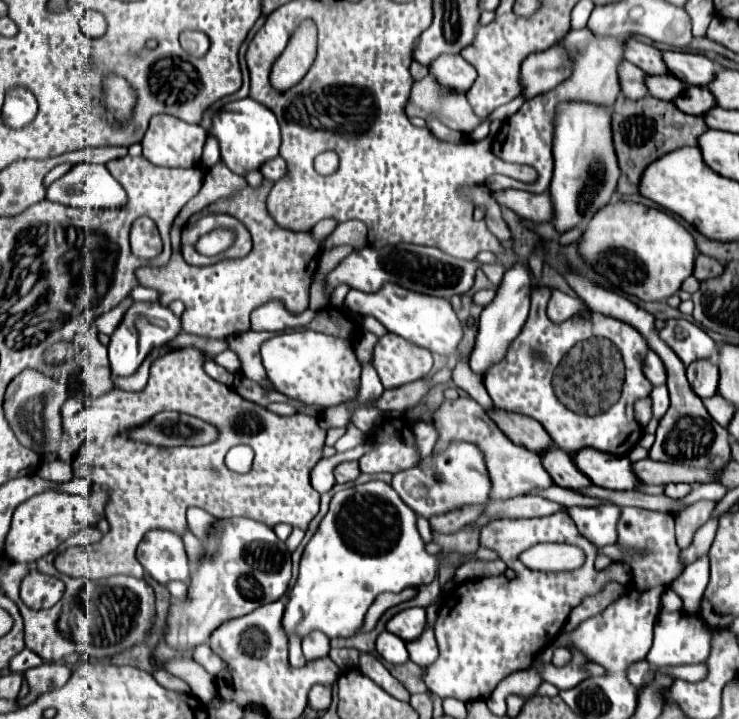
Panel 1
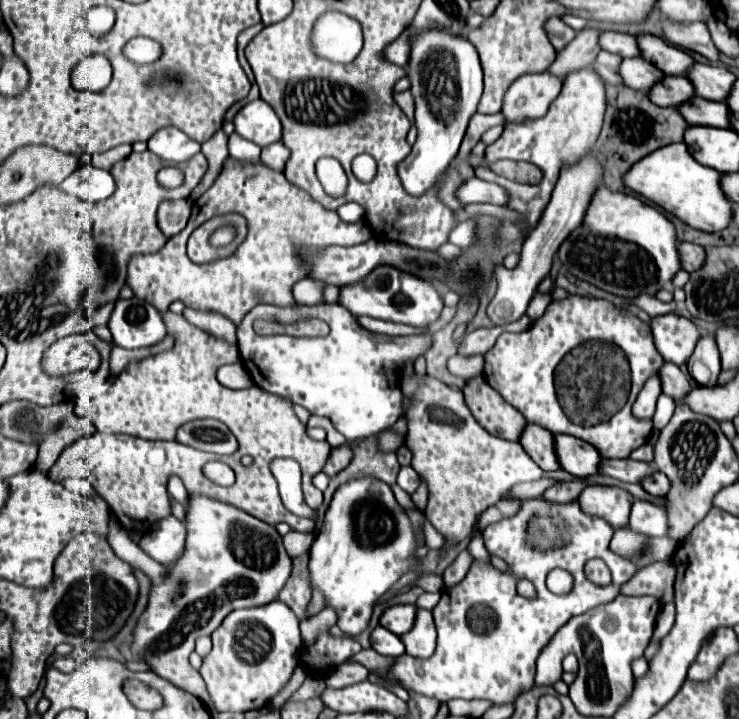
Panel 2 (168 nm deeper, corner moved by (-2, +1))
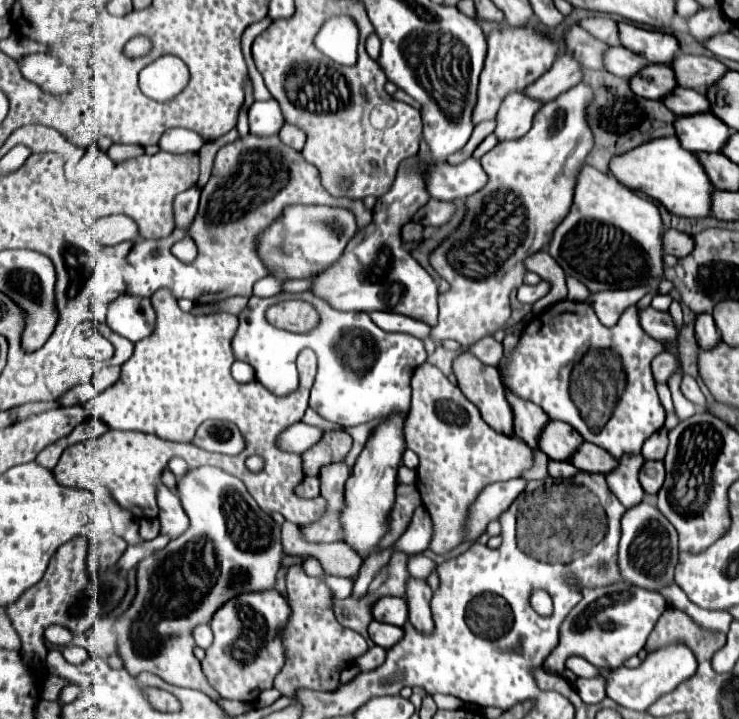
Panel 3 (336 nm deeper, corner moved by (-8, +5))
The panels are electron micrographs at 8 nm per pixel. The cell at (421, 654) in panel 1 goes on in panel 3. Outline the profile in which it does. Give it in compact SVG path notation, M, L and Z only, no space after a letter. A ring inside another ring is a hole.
M410 580L406 582L406 604L408 604L408 620L422 632L432 630L432 612L430 612L432 588L426 580Z

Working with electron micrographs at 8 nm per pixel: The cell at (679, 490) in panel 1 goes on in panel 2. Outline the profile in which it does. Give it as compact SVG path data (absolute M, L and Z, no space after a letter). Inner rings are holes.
M656 472L654 476L650 476L642 482L642 488L646 492L650 492L652 496L666 496L670 492L670 480L666 478L666 474Z

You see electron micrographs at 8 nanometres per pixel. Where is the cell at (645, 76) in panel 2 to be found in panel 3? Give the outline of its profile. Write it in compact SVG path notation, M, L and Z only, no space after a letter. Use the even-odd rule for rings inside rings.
M608 48L608 52L604 52L604 70L608 70L614 76L622 76L622 78L630 78L632 74L636 74L640 68L646 66L646 60L636 56L634 52L628 52L626 48Z

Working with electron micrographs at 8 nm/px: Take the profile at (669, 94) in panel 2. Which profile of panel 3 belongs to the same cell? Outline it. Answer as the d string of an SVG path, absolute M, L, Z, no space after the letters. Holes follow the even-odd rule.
M646 64L646 68L630 78L630 88L632 92L636 92L636 96L662 100L668 92L676 88L674 72L670 66L664 64Z

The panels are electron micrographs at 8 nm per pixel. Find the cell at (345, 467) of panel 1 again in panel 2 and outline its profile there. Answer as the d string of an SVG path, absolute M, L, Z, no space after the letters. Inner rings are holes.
M340 446L340 448L334 448L328 462L326 462L326 468L322 472L326 472L330 478L336 476L340 470L344 470L348 464L352 462L352 450L346 448L346 446Z

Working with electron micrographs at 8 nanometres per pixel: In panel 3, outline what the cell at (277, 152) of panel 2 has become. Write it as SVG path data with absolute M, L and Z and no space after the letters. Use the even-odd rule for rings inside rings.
M286 122L286 124L284 124L284 128L280 128L278 136L280 136L280 140L282 140L284 144L292 146L294 150L302 150L302 148L304 148L304 142L306 142L304 130L296 128L294 124L288 124L288 122Z

